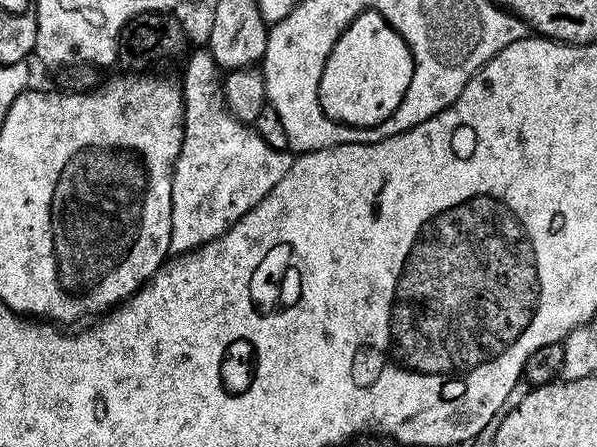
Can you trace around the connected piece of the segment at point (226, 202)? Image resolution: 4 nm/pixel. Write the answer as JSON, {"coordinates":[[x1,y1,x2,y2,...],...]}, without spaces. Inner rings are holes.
{"coordinates":[[207,49,190,54,189,68,185,71,183,94,185,96,185,140,181,146,181,156,177,159,177,167,173,170,173,208,171,209,171,252,180,257,189,255,206,247,211,241,221,239,251,209,255,209,287,177,293,168,293,159,281,159,275,148,261,135,253,132,252,126,241,123,230,115,225,106,223,90,223,72,215,57]]}

